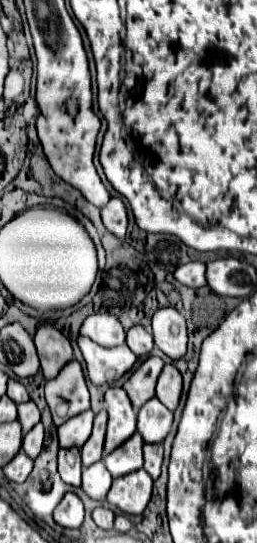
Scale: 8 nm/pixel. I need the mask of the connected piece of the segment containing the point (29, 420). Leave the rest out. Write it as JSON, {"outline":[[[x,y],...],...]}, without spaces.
{"outline":[[[32,400],[18,404],[18,420],[22,424],[22,432],[28,432],[34,424],[40,422],[40,410],[36,408],[36,404]]]}

